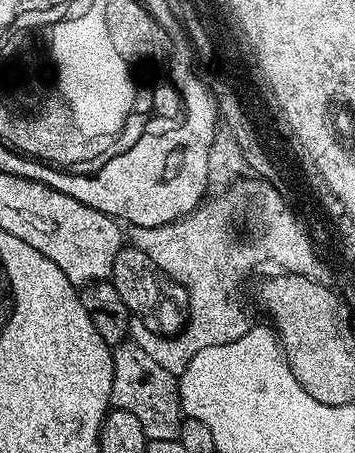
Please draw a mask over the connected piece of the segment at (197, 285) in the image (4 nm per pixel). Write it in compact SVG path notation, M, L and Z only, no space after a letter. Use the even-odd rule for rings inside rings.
M258 177L249 179L248 183L239 181L230 188L231 203L224 207L219 207L217 200L208 198L194 211L172 223L130 228L129 239L133 246L145 253L153 265L160 267L168 280L175 282L176 279L187 290L187 324L180 335L159 335L149 330L142 319L135 317L131 320L130 338L133 342L145 349L157 365L169 369L169 373L177 377L183 374L189 361L193 361L201 349L209 349L209 345L229 345L229 341L245 337L247 330L253 326L239 286L258 263L272 263L280 272L304 275L318 283L328 282L329 272L306 226L289 206L288 200L270 183ZM242 207L255 211L256 217L263 219L263 224L256 229L252 239L235 243L235 227L231 222L235 219L235 211Z

